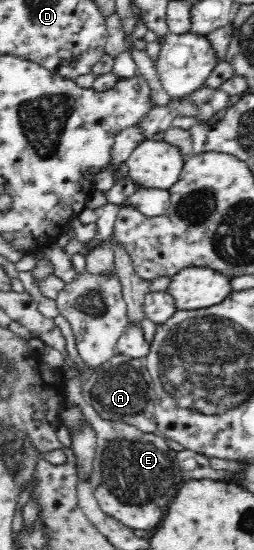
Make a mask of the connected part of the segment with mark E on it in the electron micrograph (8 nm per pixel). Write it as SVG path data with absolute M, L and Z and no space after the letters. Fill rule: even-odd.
M94 408L89 410L89 423L97 431L92 493L100 509L133 530L150 533L167 514L175 495L185 483L177 465L177 451L158 432L145 434L125 422L103 420Z

